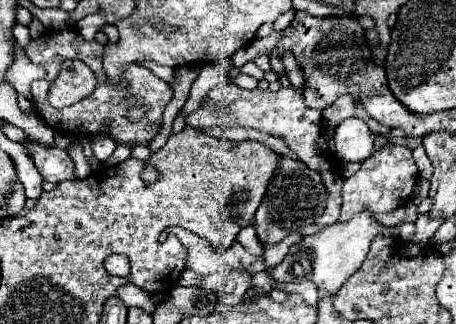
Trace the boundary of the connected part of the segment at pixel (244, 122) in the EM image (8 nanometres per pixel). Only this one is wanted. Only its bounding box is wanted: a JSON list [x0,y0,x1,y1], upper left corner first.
[186,82,342,222]

